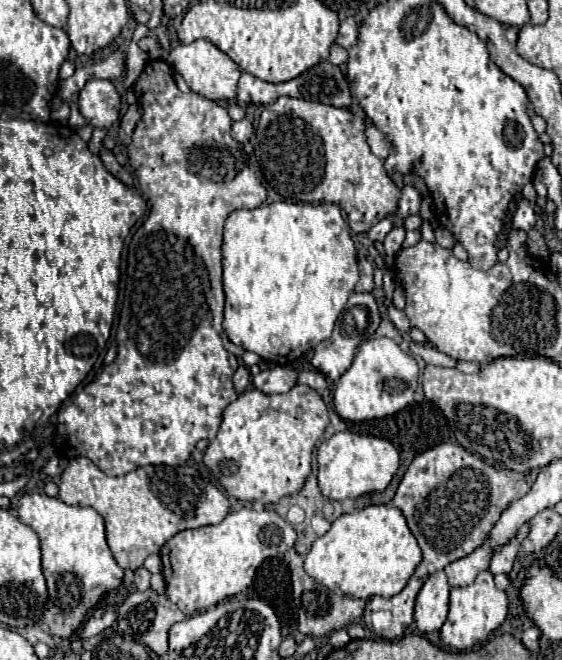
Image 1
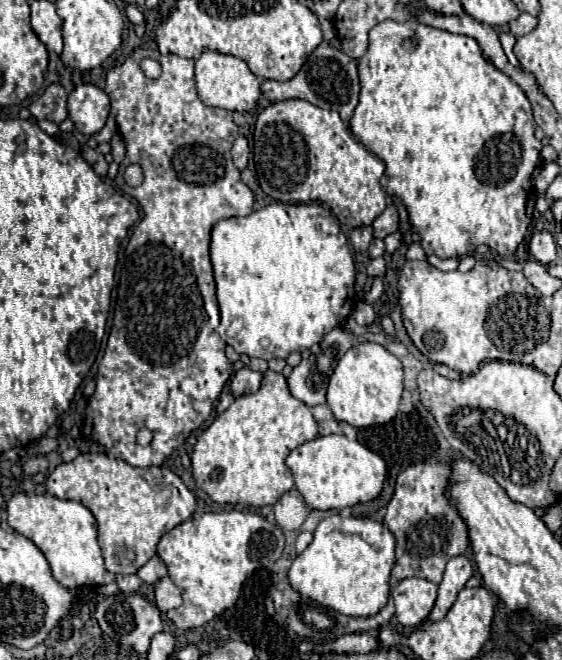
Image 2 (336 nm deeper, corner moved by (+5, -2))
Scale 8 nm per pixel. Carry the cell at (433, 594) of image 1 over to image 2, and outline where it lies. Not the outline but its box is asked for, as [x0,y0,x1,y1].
[391,578,437,626]

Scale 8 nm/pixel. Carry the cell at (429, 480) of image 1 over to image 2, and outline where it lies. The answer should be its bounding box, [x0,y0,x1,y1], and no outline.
[385,464,467,584]

